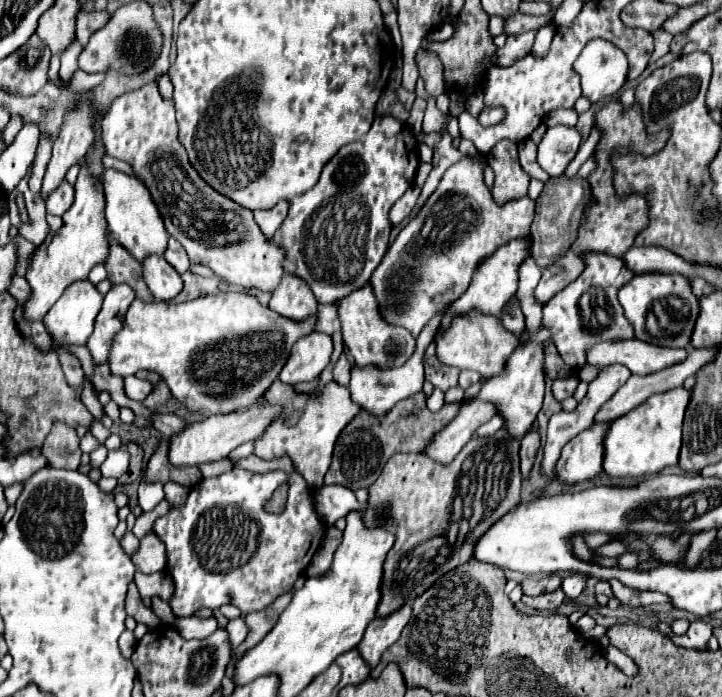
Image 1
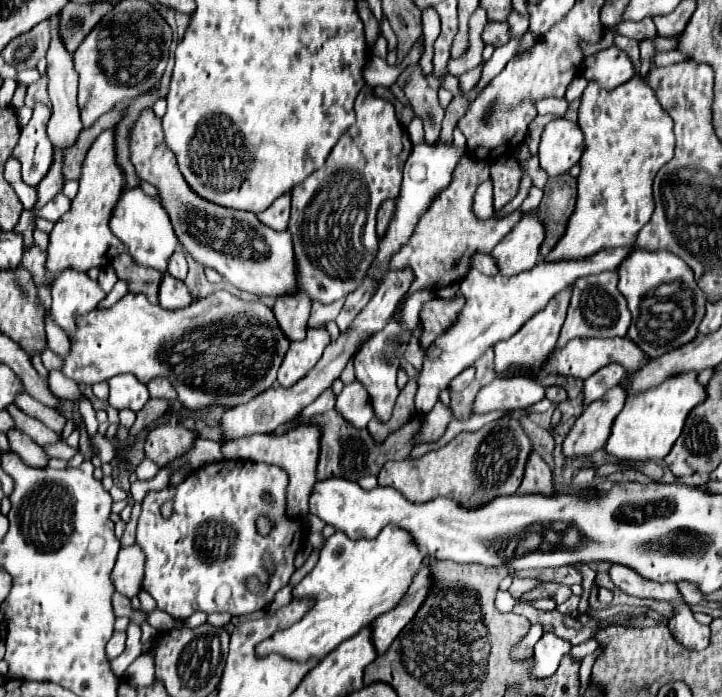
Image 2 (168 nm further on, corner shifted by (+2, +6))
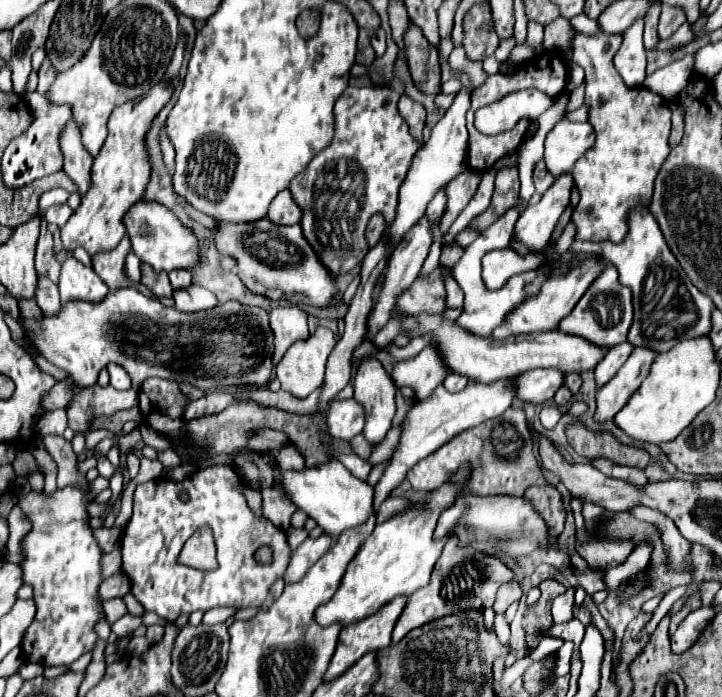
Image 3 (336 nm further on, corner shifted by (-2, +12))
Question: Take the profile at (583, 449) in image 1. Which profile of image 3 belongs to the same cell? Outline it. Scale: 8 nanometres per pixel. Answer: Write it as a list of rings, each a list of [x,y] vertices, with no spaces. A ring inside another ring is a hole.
[[[635,348],[627,362],[619,368],[615,378],[611,378],[605,386],[599,388],[595,412],[597,422],[613,418],[627,404],[633,392],[637,392],[641,382],[647,378],[655,356],[657,354],[653,354],[649,348]]]

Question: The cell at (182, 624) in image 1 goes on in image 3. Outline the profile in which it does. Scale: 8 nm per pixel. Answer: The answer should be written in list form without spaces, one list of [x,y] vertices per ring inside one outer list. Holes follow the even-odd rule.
[[[125,614],[125,616],[121,616],[121,620],[117,620],[117,622],[111,624],[111,632],[117,634],[117,636],[125,636],[125,634],[129,634],[129,632],[135,630],[135,624],[141,626],[141,618],[133,618],[133,616]]]

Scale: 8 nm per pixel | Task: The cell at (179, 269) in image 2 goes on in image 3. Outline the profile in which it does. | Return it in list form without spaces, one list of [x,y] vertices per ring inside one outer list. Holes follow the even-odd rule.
[[[173,270],[173,272],[169,272],[169,280],[171,280],[173,290],[189,288],[191,286],[191,272],[189,270]]]

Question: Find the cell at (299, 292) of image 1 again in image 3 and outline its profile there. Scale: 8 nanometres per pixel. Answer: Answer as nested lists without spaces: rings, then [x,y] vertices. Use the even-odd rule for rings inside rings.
[[[275,308],[271,312],[271,330],[275,336],[275,350],[273,350],[273,366],[283,358],[287,348],[295,344],[297,340],[307,340],[309,330],[307,330],[307,314],[297,308]]]

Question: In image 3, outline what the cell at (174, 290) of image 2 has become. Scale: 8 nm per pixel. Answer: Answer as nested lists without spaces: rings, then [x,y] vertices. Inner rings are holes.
[[[189,286],[185,290],[177,290],[173,292],[173,298],[175,298],[175,308],[179,312],[199,312],[217,306],[215,294],[201,286]]]

